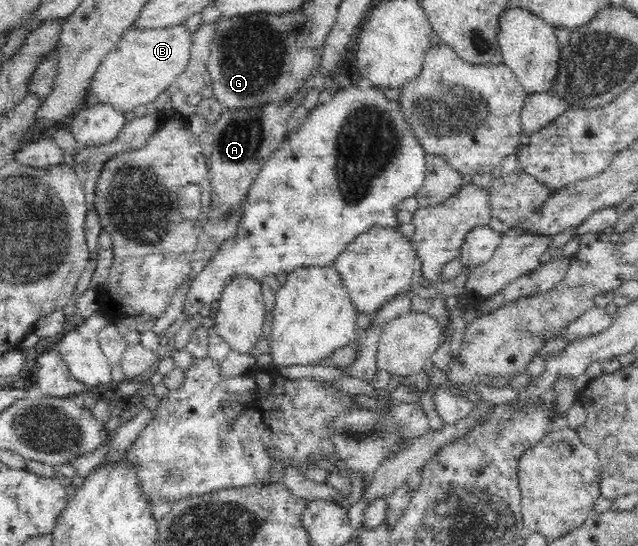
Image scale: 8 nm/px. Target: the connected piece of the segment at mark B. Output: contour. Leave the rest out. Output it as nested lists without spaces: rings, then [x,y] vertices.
[[[184,23],[163,29],[135,29],[121,35],[121,42],[105,56],[95,72],[89,91],[91,102],[112,105],[117,111],[133,111],[140,105],[155,102],[167,88],[176,85],[189,64],[193,34]]]

